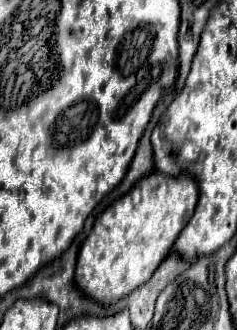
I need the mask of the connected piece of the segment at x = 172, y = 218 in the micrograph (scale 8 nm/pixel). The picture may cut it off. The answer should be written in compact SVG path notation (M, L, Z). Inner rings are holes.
M153 171L103 211L81 245L75 269L77 285L99 303L115 303L145 285L159 263L173 249L181 229L191 219L199 199L199 185L189 173L177 177Z

